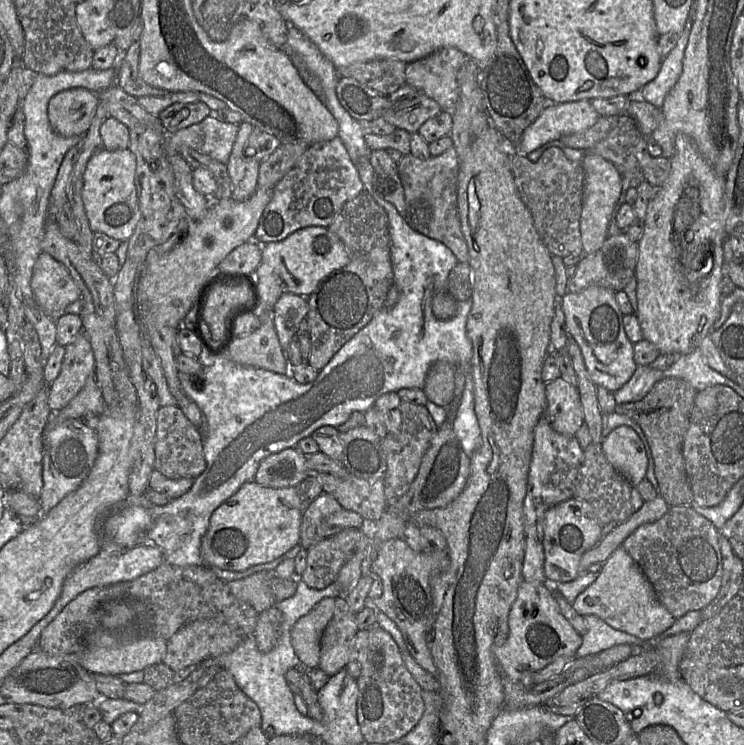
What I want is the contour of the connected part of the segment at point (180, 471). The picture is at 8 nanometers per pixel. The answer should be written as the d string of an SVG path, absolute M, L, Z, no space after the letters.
M177 405L161 406L157 411L154 452L154 469L169 479L195 479L206 468L203 434Z

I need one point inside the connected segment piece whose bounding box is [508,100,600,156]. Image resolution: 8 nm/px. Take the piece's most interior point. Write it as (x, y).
(554, 122)

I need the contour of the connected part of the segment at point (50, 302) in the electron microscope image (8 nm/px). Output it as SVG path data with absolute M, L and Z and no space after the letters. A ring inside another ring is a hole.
M41 252L33 266L31 289L42 311L54 321L64 315L64 309L80 298L80 290L67 267L46 252Z

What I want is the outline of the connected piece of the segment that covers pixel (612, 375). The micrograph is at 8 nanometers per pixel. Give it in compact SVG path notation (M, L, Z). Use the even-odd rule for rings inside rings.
M593 285L580 292L567 292L560 298L560 306L565 316L566 331L579 345L593 383L611 392L620 389L632 377L637 365L633 344L625 333L624 315L616 302L615 291Z

